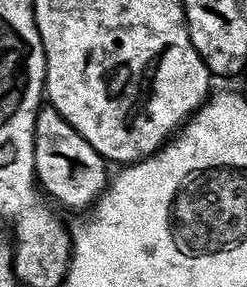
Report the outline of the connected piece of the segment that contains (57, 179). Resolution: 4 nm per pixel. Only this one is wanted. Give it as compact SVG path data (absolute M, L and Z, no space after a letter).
M48 104L42 105L35 116L35 136L33 139L35 140L36 185L46 195L49 193L54 198L54 200L52 199L54 203L62 202L63 205L70 206L73 210L81 210L84 206L86 208L92 207L101 197L101 193L105 191L107 185L106 159L102 158L99 152L95 152L95 148L91 148L91 144L87 144L87 140L83 140L83 136L79 136L79 132L75 132L75 128L71 128L71 124L67 124L67 120L63 120L63 116L54 106Z

